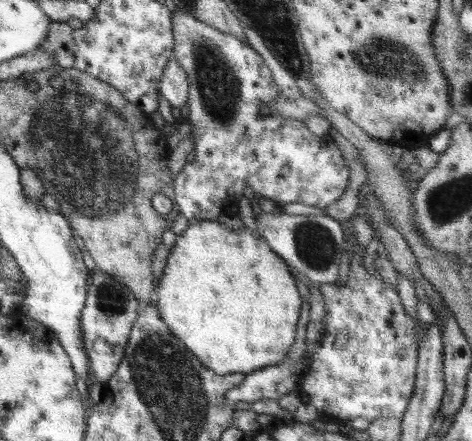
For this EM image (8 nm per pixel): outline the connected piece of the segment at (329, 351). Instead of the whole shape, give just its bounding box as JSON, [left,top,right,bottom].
[298,244,418,422]

